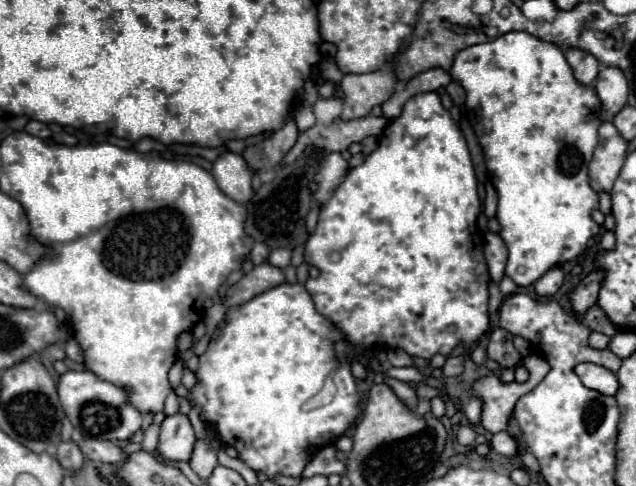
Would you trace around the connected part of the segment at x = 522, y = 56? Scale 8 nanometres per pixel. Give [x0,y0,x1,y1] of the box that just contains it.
[450,31,606,287]

